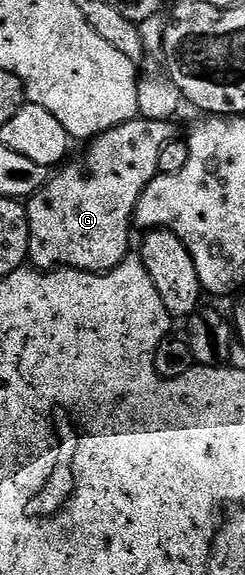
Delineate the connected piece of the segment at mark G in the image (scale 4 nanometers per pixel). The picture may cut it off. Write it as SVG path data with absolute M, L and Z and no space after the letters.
M141 116L130 119L126 124L118 124L114 128L110 128L106 132L96 135L87 143L88 151L81 156L77 162L69 161L67 164L61 165L55 171L56 174L32 199L27 199L26 205L28 208L28 223L30 224L30 244L28 245L28 262L37 270L55 270L57 268L67 268L69 270L85 270L91 274L104 274L107 270L114 269L119 262L123 262L129 257L128 237L134 231L133 218L136 213L136 205L140 199L140 194L152 183L158 176L156 173L156 165L158 164L158 152L166 144L177 141L175 121L162 121L146 119Z

